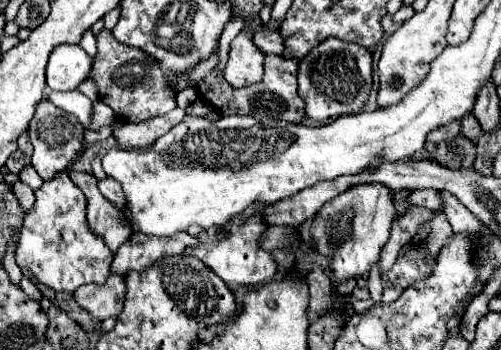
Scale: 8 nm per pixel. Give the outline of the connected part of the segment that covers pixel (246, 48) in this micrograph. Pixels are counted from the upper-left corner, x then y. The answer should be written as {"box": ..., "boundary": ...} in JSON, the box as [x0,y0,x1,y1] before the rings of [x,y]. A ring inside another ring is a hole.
{"box":[223,19,263,87],"boundary":[[[259,19],[249,23],[249,29],[243,29],[233,41],[229,49],[229,59],[223,69],[225,79],[233,87],[247,87],[259,83],[263,77],[263,53],[251,43],[251,31]]]}

